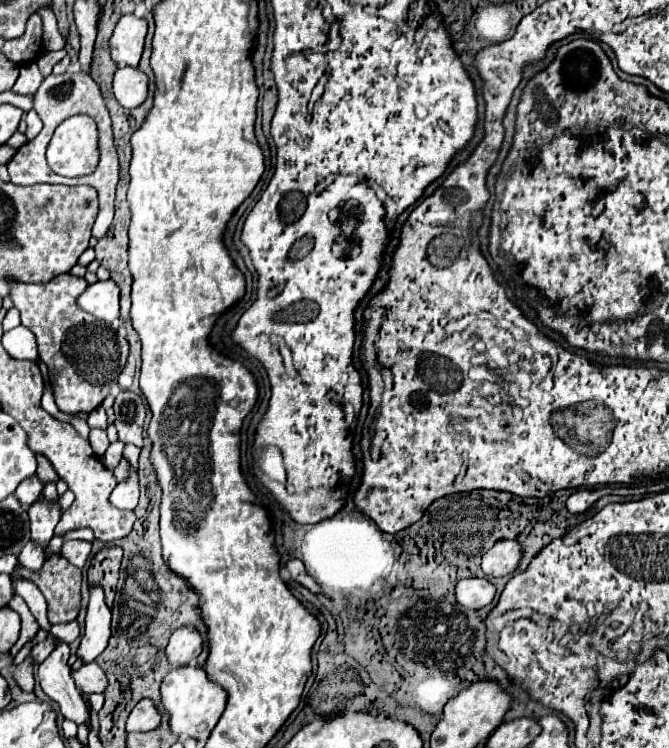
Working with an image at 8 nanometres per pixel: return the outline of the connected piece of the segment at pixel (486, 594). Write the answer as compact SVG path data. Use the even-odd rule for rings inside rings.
M461 579L455 585L455 599L467 609L481 609L493 601L495 585L489 579Z

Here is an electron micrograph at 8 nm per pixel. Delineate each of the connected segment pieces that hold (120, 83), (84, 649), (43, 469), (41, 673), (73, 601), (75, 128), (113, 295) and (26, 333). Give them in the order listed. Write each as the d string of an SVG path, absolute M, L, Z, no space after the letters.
M119 67L113 77L113 95L121 107L139 107L147 97L147 75L137 67Z
M89 585L89 605L87 605L87 615L85 615L85 631L83 639L79 645L77 655L89 663L93 661L103 649L107 647L109 641L109 631L111 627L111 609L105 603L105 593L103 587L99 585Z
M39 455L39 471L37 471L37 477L41 479L43 485L47 485L47 483L57 483L57 481L59 481L59 475L55 473L55 469L51 467L51 463L49 463L43 455Z
M57 641L57 647L51 651L51 655L37 667L37 683L41 685L45 695L59 705L65 719L71 719L77 725L89 723L85 701L69 675L67 659L69 645Z
M55 555L45 561L43 569L33 573L29 569L17 571L21 577L31 579L47 599L49 605L49 623L73 621L79 613L81 599L81 569L71 565L61 555Z
M89 115L65 119L47 147L47 163L57 175L79 177L95 169L99 161L97 125Z
M111 279L97 281L79 295L77 305L97 319L111 323L119 317L119 287Z
M19 325L19 327L11 329L11 331L5 331L1 345L15 359L33 359L33 361L37 361L35 335L23 325Z

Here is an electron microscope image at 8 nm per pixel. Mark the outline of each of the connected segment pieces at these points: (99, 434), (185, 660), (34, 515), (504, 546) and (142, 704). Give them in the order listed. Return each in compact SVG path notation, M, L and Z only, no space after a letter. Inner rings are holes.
M91 429L91 435L89 435L89 441L91 441L91 447L97 455L103 455L105 449L109 447L109 439L107 439L107 433L105 429Z
M181 627L181 629L177 629L171 635L169 645L165 649L169 665L173 669L175 667L191 665L197 659L197 655L201 653L201 645L203 645L203 639L201 639L201 635L193 627Z
M37 501L29 507L27 513L31 519L31 541L45 549L53 537L55 525L59 523L59 517L61 517L59 505L47 503L47 501Z
M499 541L483 555L483 573L487 577L503 577L515 571L521 559L521 547L515 541Z
M141 699L127 717L127 731L151 731L159 725L161 715L151 699Z

